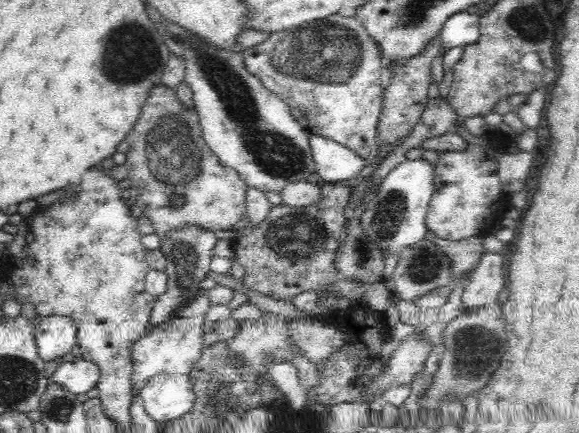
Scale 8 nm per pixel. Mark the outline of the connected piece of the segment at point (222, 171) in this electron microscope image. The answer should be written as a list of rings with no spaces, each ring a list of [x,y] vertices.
[[[160,83],[152,90],[152,96],[148,96],[148,104],[144,104],[142,116],[138,118],[132,132],[126,136],[126,142],[130,144],[124,163],[128,169],[127,178],[130,180],[127,194],[136,199],[135,205],[142,208],[143,215],[153,224],[159,238],[186,224],[229,235],[233,231],[232,227],[240,222],[245,214],[247,184],[234,169],[220,162],[217,154],[204,140],[199,122],[195,105],[184,106],[184,103],[177,99],[174,88]]]

